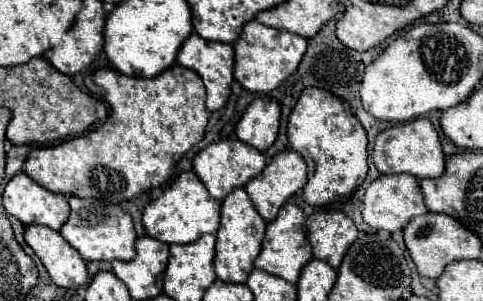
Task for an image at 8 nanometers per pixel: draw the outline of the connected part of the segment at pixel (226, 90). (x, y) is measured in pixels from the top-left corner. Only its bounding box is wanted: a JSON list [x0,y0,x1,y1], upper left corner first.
[176,33,234,111]

